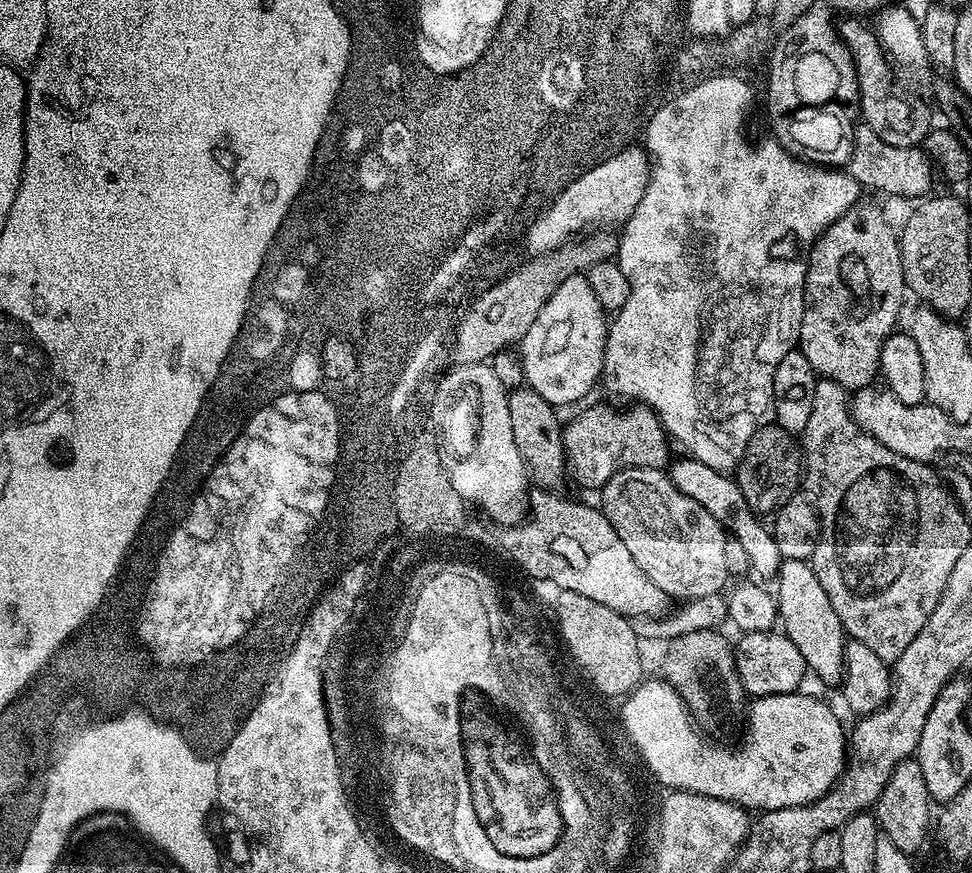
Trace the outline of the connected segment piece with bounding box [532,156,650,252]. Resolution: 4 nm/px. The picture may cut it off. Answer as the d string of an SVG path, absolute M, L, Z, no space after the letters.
M613 156L611 160L603 160L601 164L596 164L590 170L583 172L577 180L563 185L555 199L556 208L552 208L552 212L548 212L548 216L544 216L544 220L540 220L536 228L532 228L532 248L536 248L536 252L544 252L544 248L556 248L556 244L579 237L587 228L590 228L589 230L612 230L617 226L623 226L634 214L638 202L642 202L644 187L648 185L650 172L642 172L642 170L650 170L646 158Z

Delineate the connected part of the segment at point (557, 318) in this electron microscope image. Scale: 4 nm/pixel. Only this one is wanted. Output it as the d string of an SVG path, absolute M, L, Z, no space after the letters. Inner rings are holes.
M572 275L562 282L543 306L528 332L520 341L521 364L525 383L553 407L562 408L582 399L601 379L604 366L605 342L608 336L608 318L597 295L585 275Z

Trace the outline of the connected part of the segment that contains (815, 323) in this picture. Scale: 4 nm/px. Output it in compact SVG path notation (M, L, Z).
M857 202L852 205L852 209L846 214L842 214L824 229L815 240L812 241L811 248L806 253L806 263L808 269L804 275L804 313L800 323L800 338L798 341L798 351L806 354L806 362L815 370L817 377L825 380L838 382L846 390L855 390L865 388L867 384L873 383L877 379L880 371L880 354L886 338L892 335L897 327L896 315L900 312L900 307L904 304L904 292L906 296L906 285L904 283L904 271L902 270L902 258L900 257L900 241L898 239L897 229L888 225L888 220L872 204Z

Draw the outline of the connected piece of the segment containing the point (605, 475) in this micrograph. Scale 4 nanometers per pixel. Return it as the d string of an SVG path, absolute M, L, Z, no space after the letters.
M632 406L629 412L611 412L608 408L588 408L585 412L580 412L572 421L563 425L564 429L564 459L566 461L567 471L581 484L584 488L596 488L596 490L603 489L604 484L610 479L614 478L616 472L621 472L623 468L658 468L663 469L669 463L670 455L668 456L668 444L670 445L670 437L664 431L660 420L656 417L655 412L651 408L643 406Z

